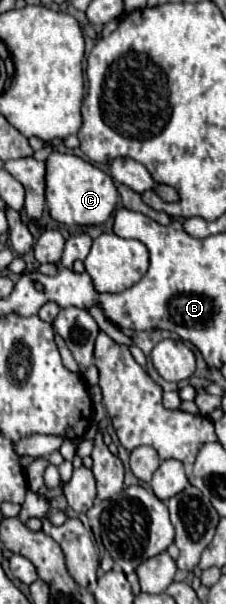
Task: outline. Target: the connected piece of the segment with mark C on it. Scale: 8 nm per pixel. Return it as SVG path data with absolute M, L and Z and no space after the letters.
M52 152L46 158L46 206L50 216L66 226L74 224L102 224L106 222L118 202L118 190L110 174L76 154Z

